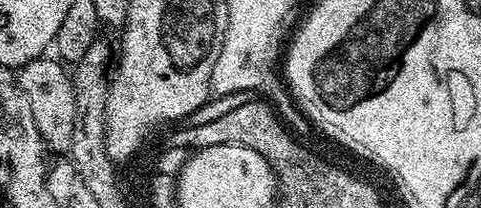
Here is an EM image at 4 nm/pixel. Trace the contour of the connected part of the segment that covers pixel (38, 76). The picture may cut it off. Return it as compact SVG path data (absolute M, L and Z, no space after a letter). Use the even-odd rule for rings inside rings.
M55 56L35 57L30 63L19 66L16 83L22 95L30 103L30 112L34 114L34 124L38 135L42 135L45 146L53 154L70 154L70 142L74 139L76 108L74 107L74 83L69 70Z

